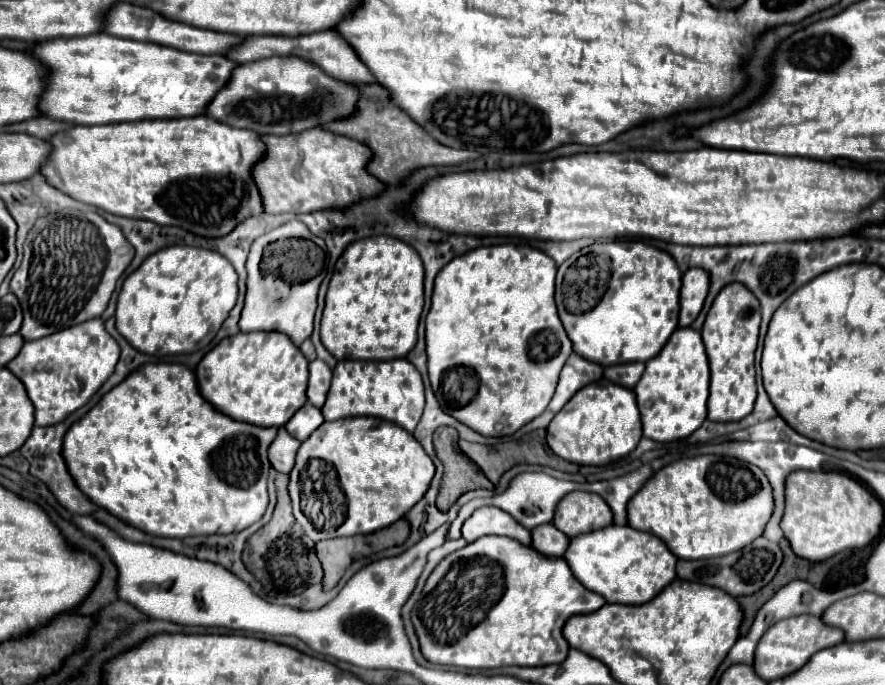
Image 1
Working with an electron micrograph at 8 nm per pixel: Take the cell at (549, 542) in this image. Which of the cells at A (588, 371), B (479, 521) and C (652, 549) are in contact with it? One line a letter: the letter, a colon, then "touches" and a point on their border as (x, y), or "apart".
A: apart
B: touches (531, 537)
C: touches (568, 546)

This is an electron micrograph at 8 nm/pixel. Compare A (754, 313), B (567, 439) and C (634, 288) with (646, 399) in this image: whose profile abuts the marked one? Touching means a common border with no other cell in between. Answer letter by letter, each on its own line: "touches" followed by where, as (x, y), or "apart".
A: touches (709, 372)
B: touches (639, 411)
C: touches (662, 347)

